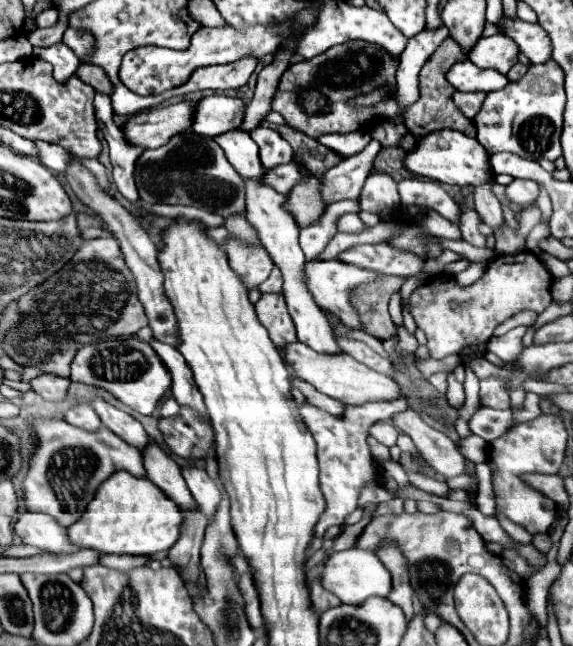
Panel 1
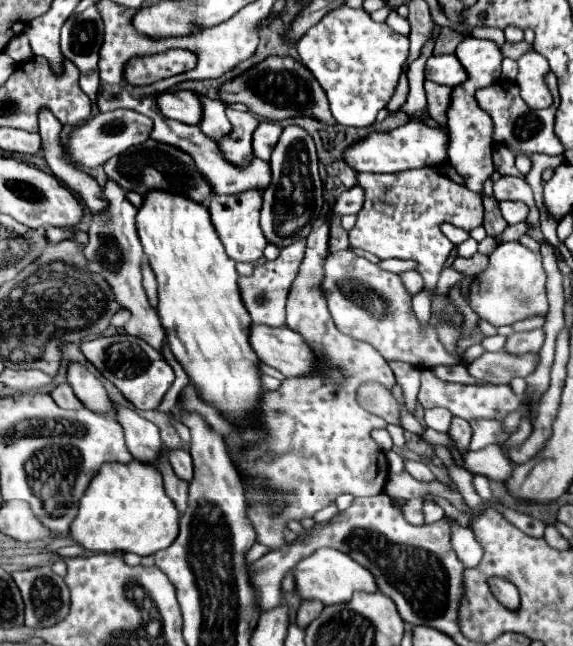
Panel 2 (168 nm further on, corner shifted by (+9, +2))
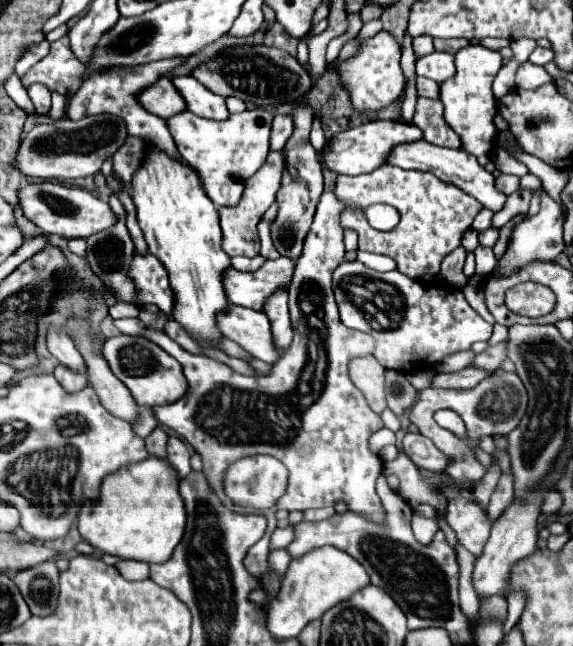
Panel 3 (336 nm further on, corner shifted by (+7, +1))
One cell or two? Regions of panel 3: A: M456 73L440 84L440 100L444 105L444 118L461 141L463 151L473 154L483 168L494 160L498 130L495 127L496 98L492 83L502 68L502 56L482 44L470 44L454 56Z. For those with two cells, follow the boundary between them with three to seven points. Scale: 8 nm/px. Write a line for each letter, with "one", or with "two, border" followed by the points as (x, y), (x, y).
A: one

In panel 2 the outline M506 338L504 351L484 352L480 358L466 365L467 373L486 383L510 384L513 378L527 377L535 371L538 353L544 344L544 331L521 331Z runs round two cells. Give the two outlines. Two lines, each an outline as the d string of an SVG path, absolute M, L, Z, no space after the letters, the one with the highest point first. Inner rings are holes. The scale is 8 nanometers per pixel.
M542 329L521 331L506 336L504 352L520 356L527 353L539 353L544 344L545 333Z
M504 351L484 352L480 358L466 365L466 371L476 380L484 380L486 383L510 384L517 376L529 376L535 371L538 361L538 353L515 356Z

